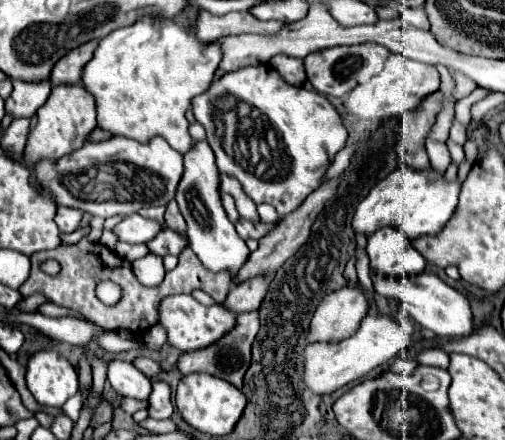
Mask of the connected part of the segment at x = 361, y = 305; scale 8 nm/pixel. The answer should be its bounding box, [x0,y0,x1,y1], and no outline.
[308,285,368,343]

